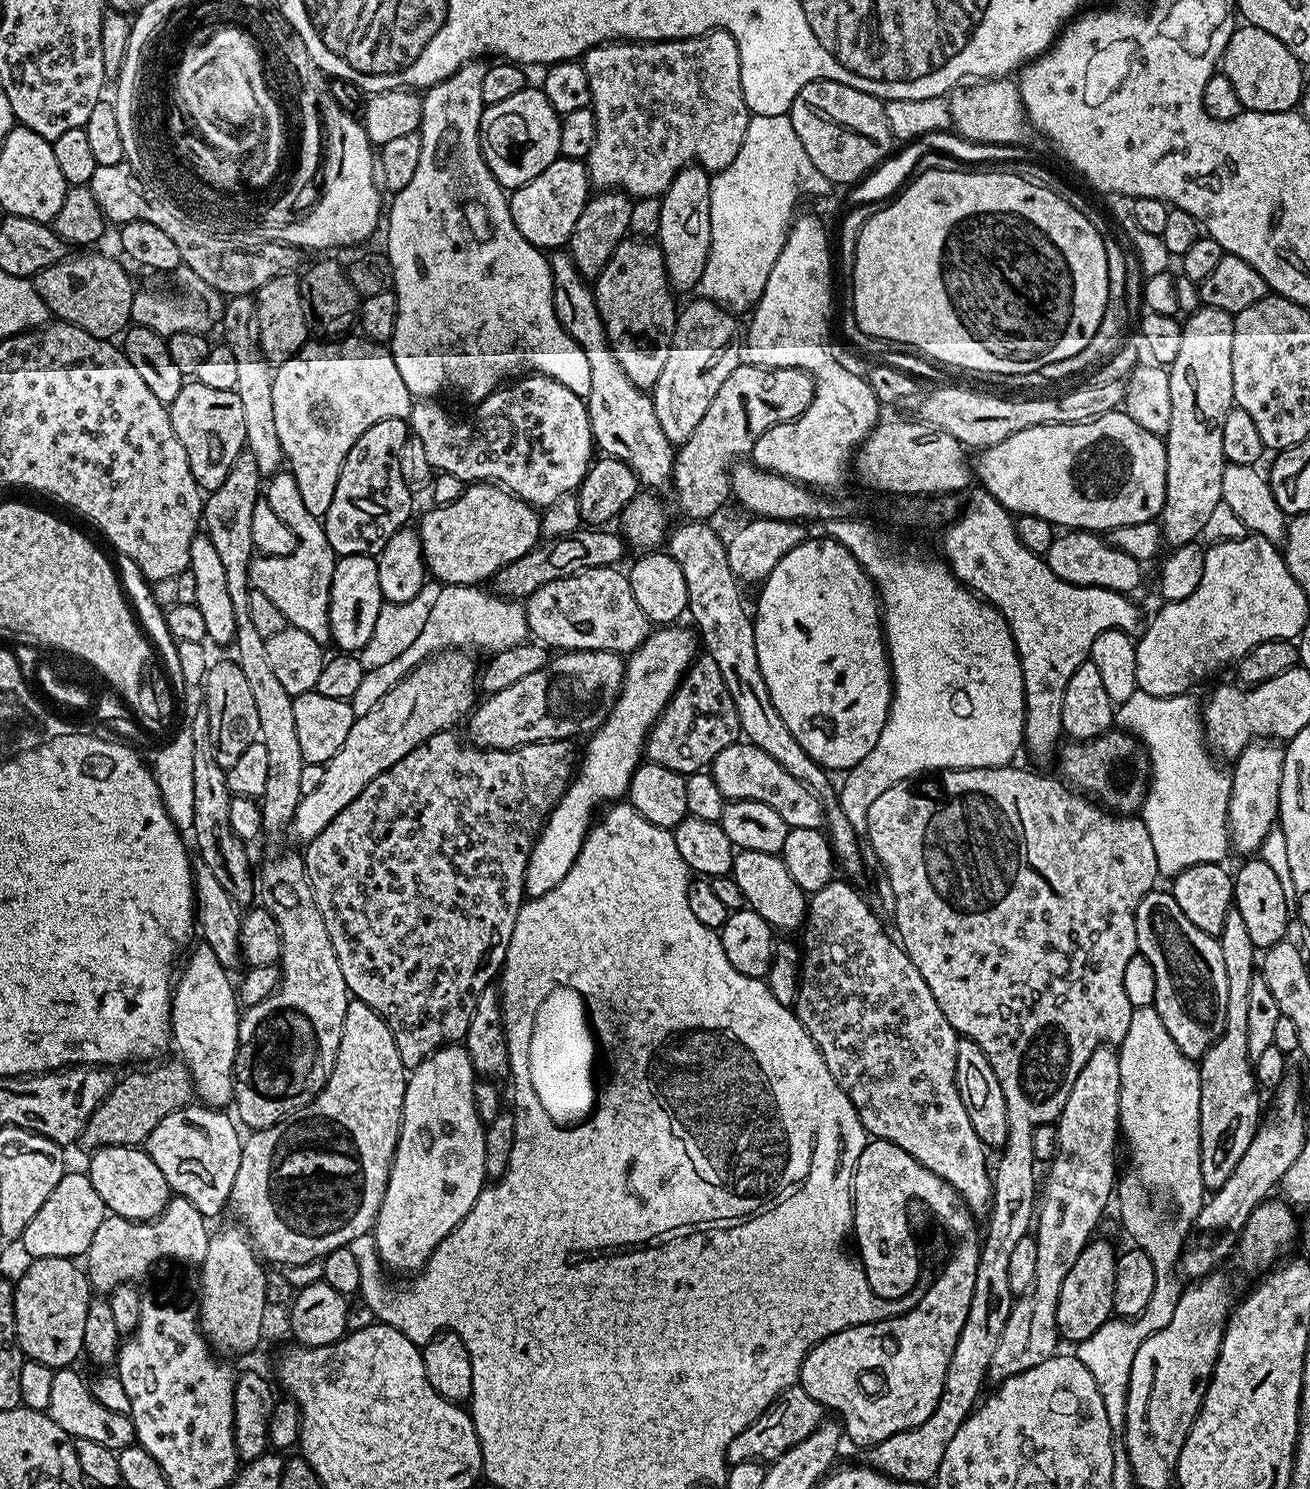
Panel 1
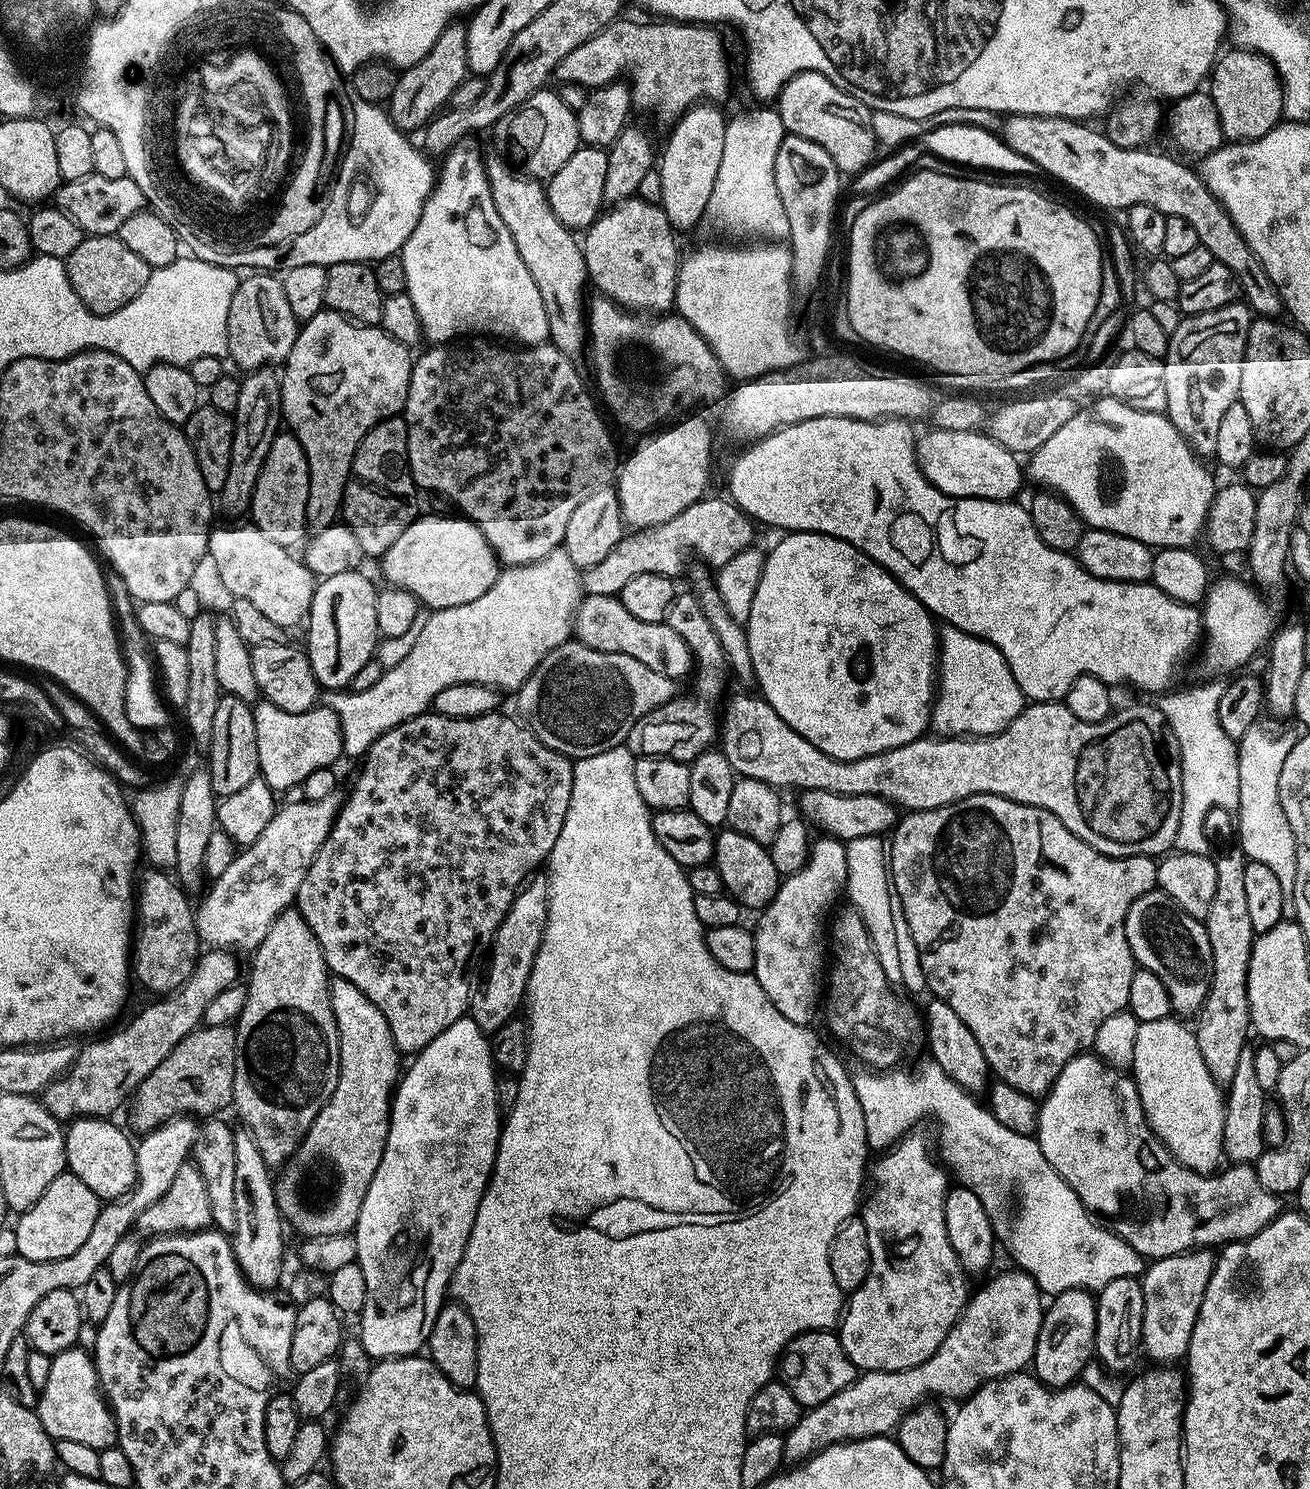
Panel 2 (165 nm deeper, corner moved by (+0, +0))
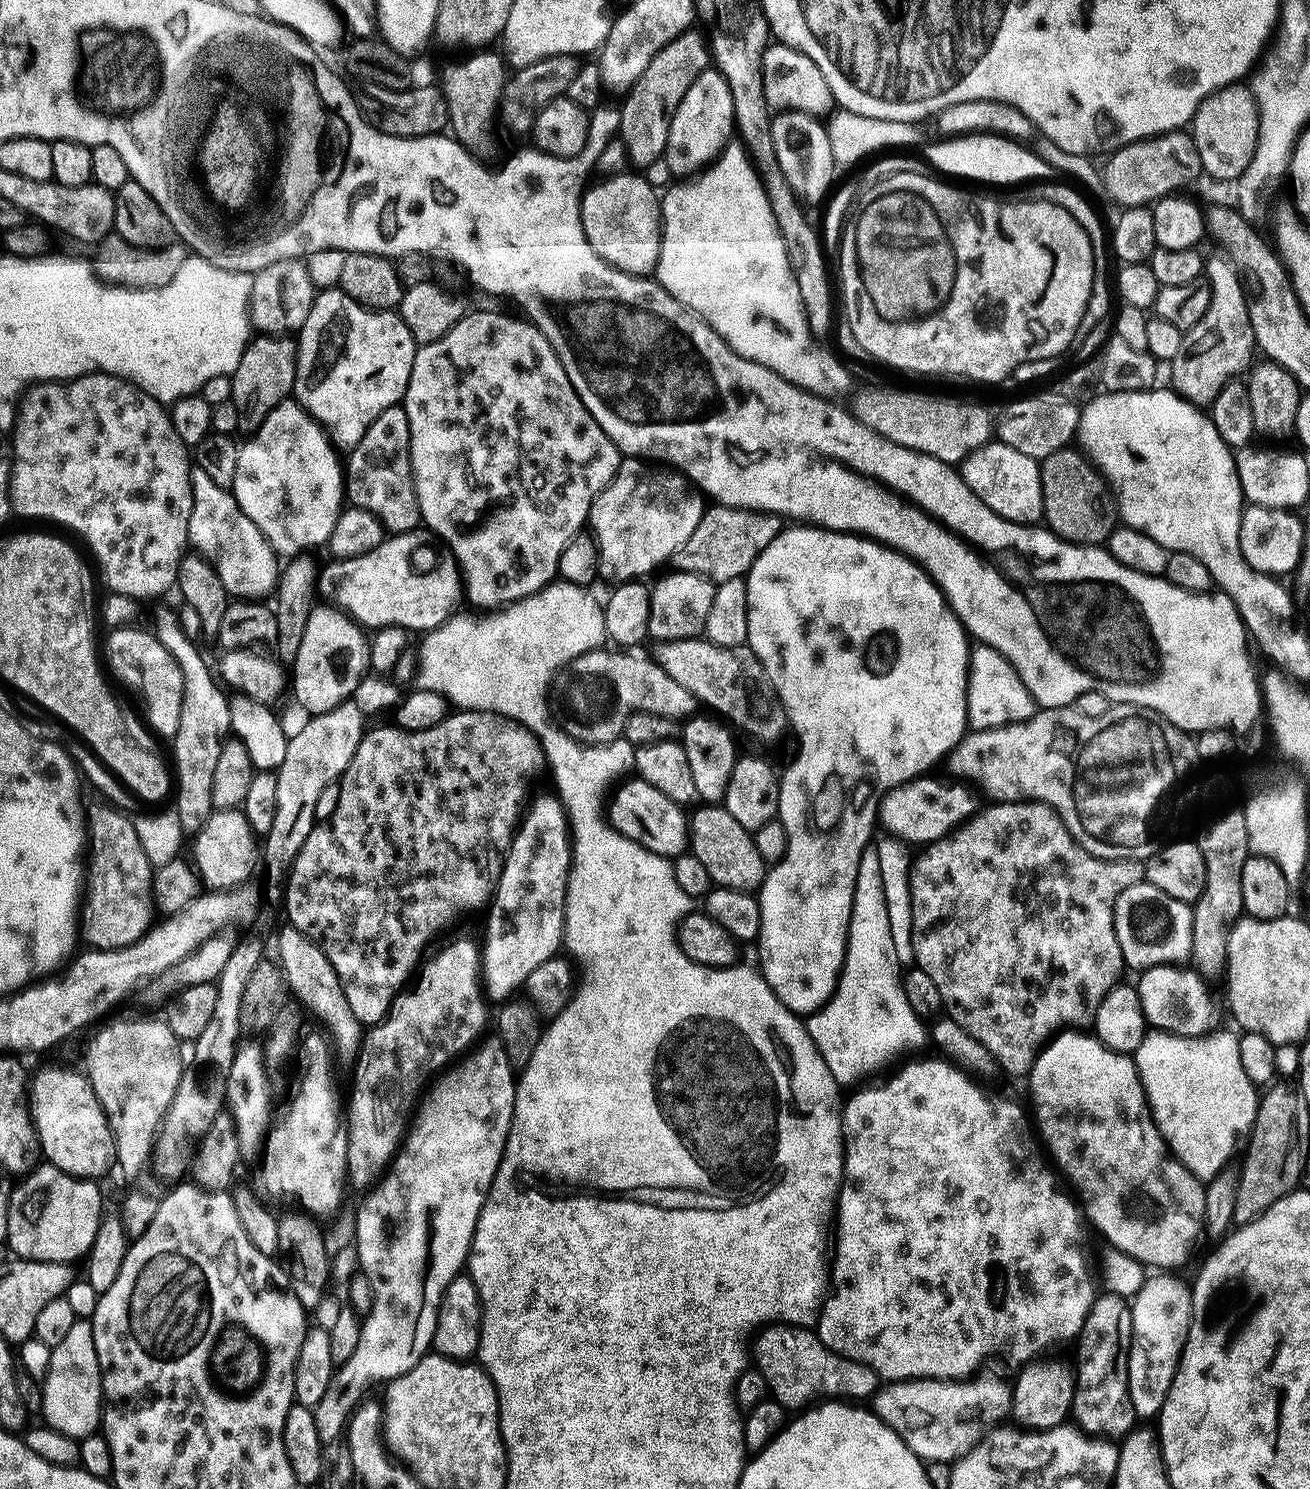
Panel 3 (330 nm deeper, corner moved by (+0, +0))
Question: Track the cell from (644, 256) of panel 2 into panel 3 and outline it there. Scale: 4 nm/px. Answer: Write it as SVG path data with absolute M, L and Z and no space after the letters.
M612 174L580 197L580 217L590 246L610 266L630 276L648 278L660 261L662 200L643 175Z

